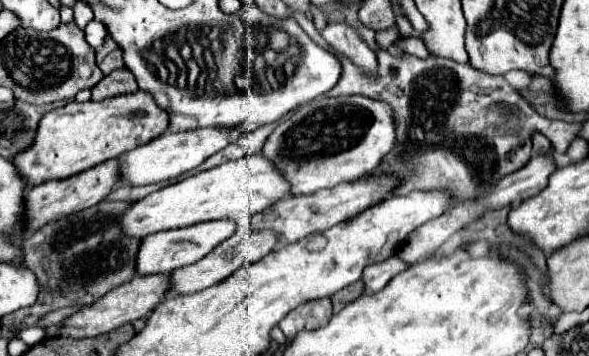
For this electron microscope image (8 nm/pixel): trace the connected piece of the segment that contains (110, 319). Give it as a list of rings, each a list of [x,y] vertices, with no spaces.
[[[155,274],[155,276],[137,276],[131,282],[107,292],[101,300],[95,304],[83,308],[81,312],[73,314],[71,318],[63,320],[63,336],[73,336],[73,338],[85,338],[85,336],[99,336],[113,332],[115,328],[135,322],[139,318],[145,318],[157,304],[159,300],[169,292],[171,288],[171,274]]]

